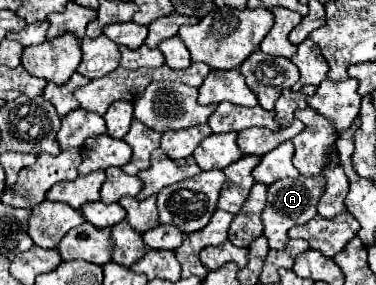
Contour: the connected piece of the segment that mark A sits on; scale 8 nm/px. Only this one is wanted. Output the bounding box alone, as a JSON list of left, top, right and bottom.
[262,174,326,250]

